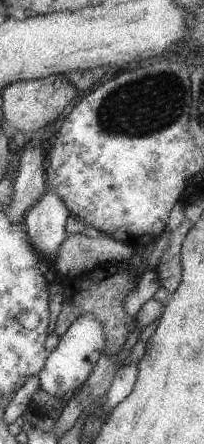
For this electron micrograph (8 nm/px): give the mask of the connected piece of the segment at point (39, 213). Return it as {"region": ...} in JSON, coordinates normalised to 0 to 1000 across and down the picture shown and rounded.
{"region":[[[235,430],[152,466],[108,495],[167,570],[275,588],[289,554],[333,527],[314,502],[343,482],[304,446]]]}

